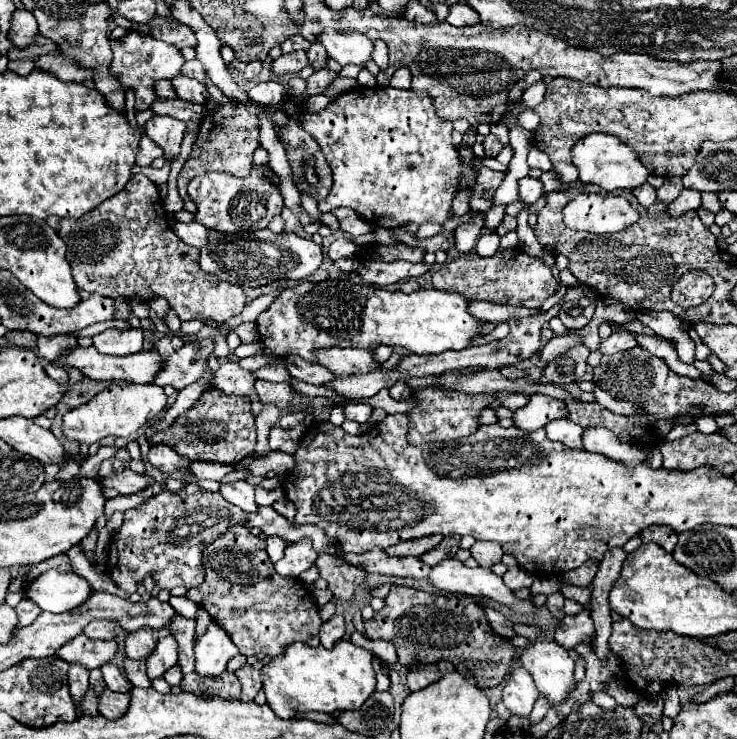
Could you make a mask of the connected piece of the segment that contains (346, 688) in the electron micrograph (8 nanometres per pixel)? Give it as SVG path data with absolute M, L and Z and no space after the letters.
M337 641L333 649L309 647L307 643L293 643L283 657L271 659L261 669L263 691L267 705L279 719L293 719L297 713L323 711L339 713L347 709L359 709L375 693L373 653L365 651L349 641Z

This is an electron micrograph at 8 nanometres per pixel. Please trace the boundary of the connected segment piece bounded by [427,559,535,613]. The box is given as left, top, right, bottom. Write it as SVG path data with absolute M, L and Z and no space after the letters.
M447 559L447 561L441 561L439 565L431 567L431 573L427 579L433 587L437 587L441 591L479 595L479 597L483 595L483 597L499 601L519 613L535 611L535 605L531 601L519 601L513 595L513 591L503 583L503 579L485 567L471 569L457 559Z

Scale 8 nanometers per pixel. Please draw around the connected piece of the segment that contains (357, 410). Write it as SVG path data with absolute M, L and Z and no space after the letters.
M347 403L343 405L345 407L345 417L351 419L351 421L357 421L357 423L367 423L371 413L373 413L373 407L367 405L367 403L359 403L359 405L353 405L353 403Z

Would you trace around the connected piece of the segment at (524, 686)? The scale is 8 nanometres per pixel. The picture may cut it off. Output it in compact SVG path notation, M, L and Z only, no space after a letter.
M523 667L513 669L509 681L503 687L503 703L507 705L507 709L513 715L529 715L537 697L539 691L535 689L533 677Z

